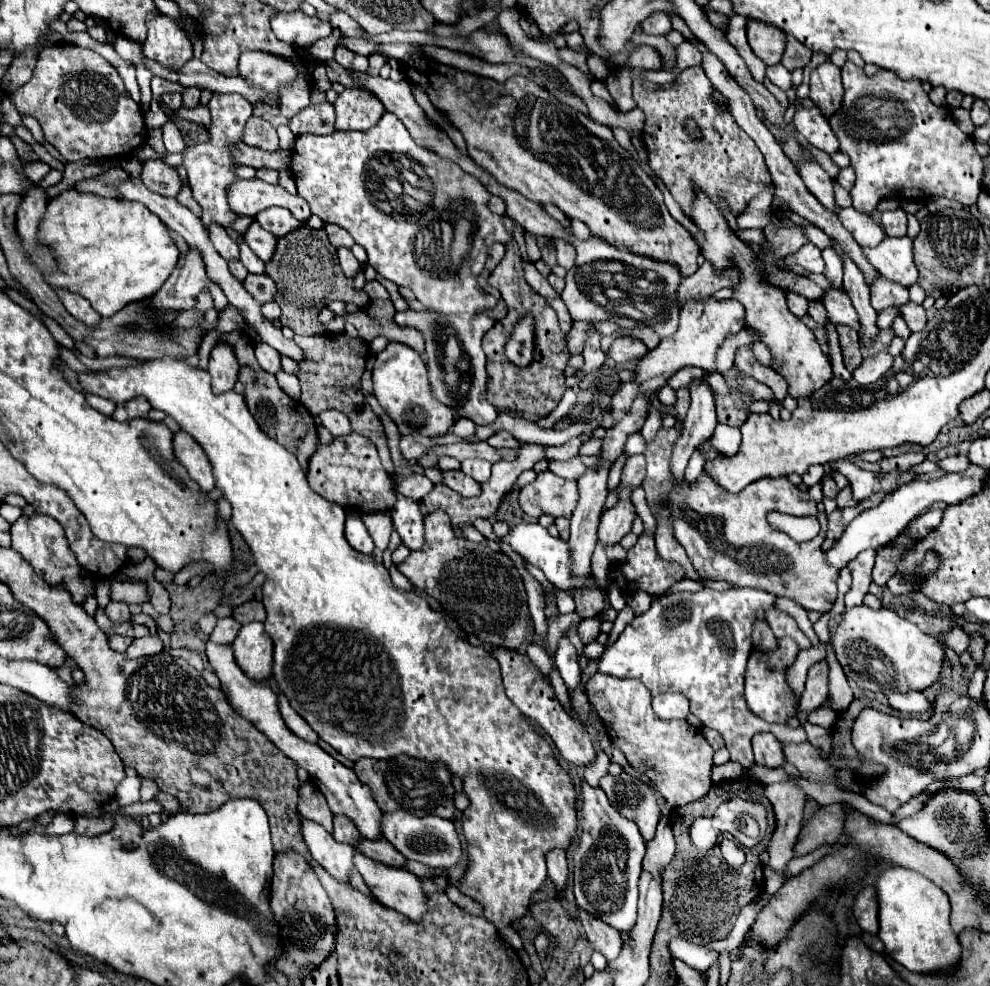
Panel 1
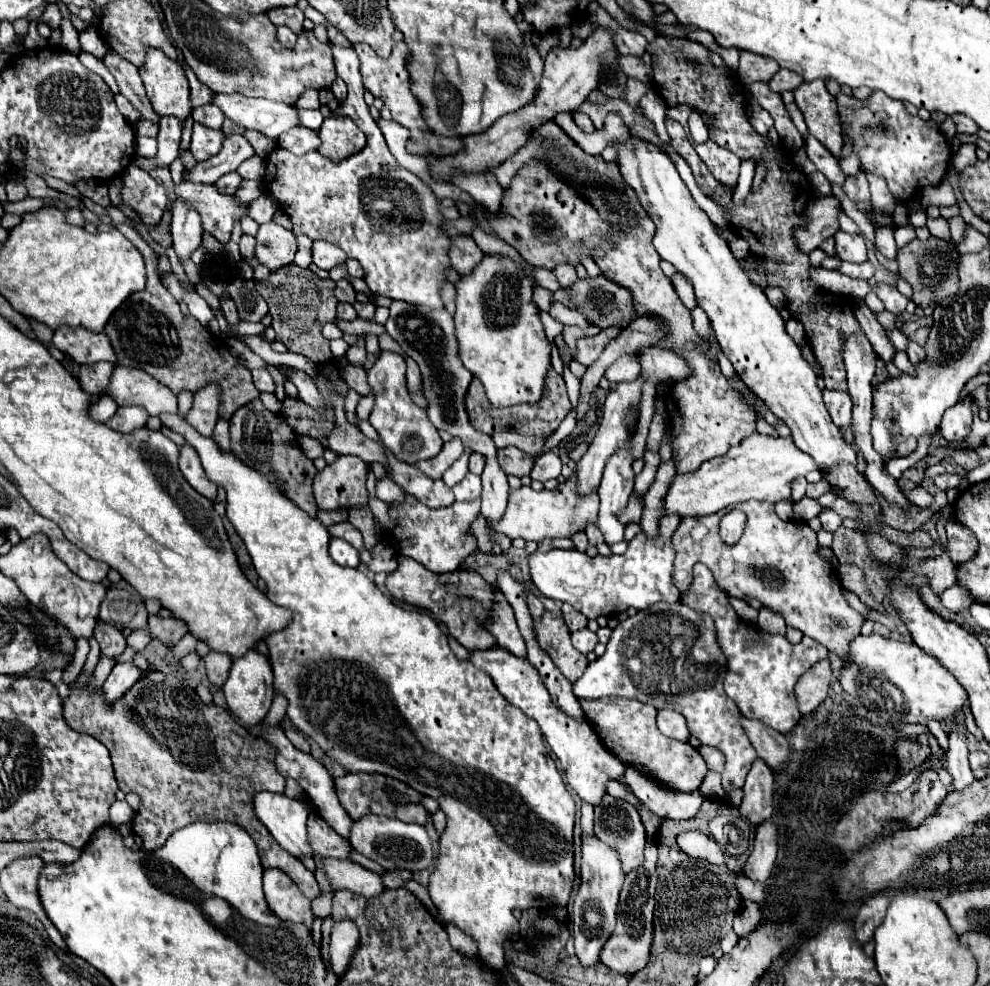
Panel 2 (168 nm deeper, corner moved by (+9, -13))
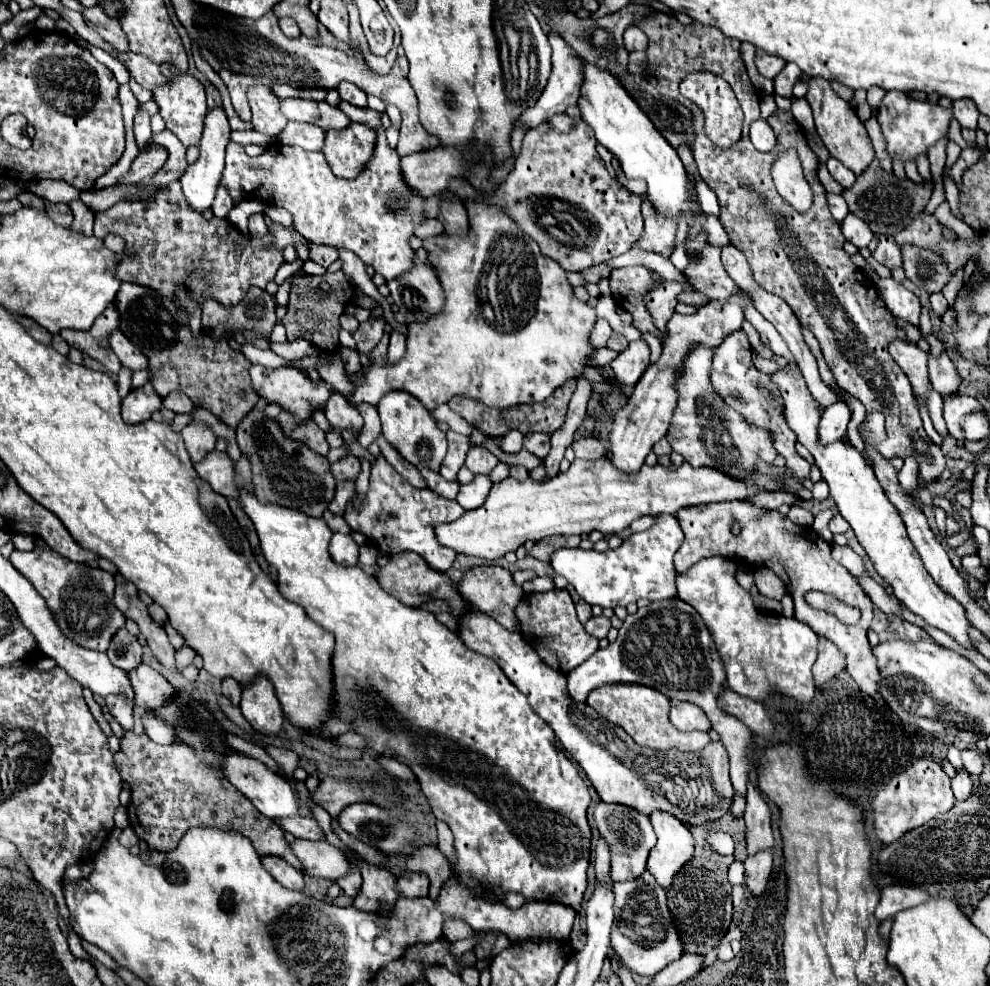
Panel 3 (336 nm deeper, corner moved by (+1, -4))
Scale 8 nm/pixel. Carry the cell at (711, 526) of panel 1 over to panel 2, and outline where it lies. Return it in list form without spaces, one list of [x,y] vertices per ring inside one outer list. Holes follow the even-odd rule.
[[[746,501],[738,505],[738,509],[746,513],[746,527],[740,541],[732,547],[722,543],[718,535],[718,523],[724,511],[708,517],[680,519],[680,525],[672,537],[676,549],[672,573],[674,585],[684,593],[692,581],[694,563],[704,563],[714,573],[720,587],[732,597],[756,597],[762,605],[780,613],[786,625],[800,629],[806,637],[826,645],[826,649],[838,655],[844,663],[850,661],[850,641],[860,633],[864,617],[848,605],[834,567],[824,565],[818,553],[820,547],[816,533],[806,523],[782,521],[776,515],[774,505],[768,501]]]

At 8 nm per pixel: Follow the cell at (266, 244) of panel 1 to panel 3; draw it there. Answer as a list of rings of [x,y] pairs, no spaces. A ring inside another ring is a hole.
[[[254,214],[250,218],[248,228],[250,228],[250,236],[266,236],[266,232],[268,232],[268,226],[266,226],[262,214]]]

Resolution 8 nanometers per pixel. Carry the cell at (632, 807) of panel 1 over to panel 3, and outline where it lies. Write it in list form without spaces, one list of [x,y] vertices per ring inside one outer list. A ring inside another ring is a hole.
[[[598,802],[594,808],[594,822],[600,830],[600,834],[608,840],[610,854],[612,854],[612,876],[614,882],[618,880],[630,880],[640,876],[646,870],[646,860],[650,850],[656,844],[656,834],[650,824],[650,818],[636,808],[624,806],[624,804],[608,804]]]

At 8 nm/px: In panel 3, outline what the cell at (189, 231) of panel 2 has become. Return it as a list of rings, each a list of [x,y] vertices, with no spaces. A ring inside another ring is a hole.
[[[220,108],[210,110],[206,114],[206,120],[204,120],[204,134],[202,134],[202,140],[200,140],[200,158],[194,164],[190,164],[190,168],[186,168],[186,172],[180,180],[184,196],[190,204],[190,208],[194,208],[194,212],[202,214],[214,202],[216,188],[218,188],[218,182],[220,182],[222,170],[224,170],[224,150],[226,150],[228,140],[230,140],[230,126],[228,126],[226,112],[220,110]]]

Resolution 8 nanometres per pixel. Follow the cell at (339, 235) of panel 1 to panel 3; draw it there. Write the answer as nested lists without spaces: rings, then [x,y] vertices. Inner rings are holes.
[[[314,244],[314,248],[310,248],[310,260],[318,262],[320,266],[328,268],[332,262],[338,260],[338,252],[332,246],[324,246],[324,244]]]

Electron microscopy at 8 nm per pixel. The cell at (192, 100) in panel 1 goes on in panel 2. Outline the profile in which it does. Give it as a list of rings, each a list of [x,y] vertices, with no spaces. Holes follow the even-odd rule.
[[[162,117],[158,133],[158,153],[154,157],[138,157],[136,165],[142,165],[142,169],[148,171],[156,167],[168,167],[178,157],[180,133],[182,133],[182,123],[176,117]]]

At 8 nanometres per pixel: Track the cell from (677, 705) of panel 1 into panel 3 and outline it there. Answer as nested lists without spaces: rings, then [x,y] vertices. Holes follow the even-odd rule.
[[[672,702],[672,710],[670,710],[670,722],[678,728],[678,730],[710,730],[710,722],[706,718],[706,714],[690,702]]]

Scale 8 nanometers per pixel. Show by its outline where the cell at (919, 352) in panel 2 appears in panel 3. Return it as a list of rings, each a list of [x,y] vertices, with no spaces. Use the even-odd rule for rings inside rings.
[[[942,352],[940,356],[928,354],[928,372],[930,372],[930,382],[942,396],[958,390],[960,378],[946,352]]]

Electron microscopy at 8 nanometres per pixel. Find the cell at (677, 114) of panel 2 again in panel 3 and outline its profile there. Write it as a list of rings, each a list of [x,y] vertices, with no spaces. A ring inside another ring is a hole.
[[[698,72],[698,74],[682,80],[680,94],[688,96],[688,100],[694,102],[704,112],[704,132],[714,146],[732,148],[740,140],[744,116],[742,116],[742,108],[738,104],[736,96],[734,96],[730,84],[726,84],[726,80],[722,80],[720,76],[714,76],[710,72]]]

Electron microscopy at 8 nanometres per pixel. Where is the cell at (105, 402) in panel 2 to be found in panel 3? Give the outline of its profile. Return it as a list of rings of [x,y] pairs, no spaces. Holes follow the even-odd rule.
[[[122,368],[118,374],[118,394],[120,398],[126,398],[126,394],[130,392],[130,376],[132,372],[128,368]]]

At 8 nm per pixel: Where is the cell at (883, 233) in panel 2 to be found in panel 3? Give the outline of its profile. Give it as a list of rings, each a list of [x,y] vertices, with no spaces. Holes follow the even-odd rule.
[[[882,234],[880,236],[880,244],[874,252],[874,258],[884,264],[886,268],[894,268],[894,266],[902,266],[902,252],[900,252],[900,246],[896,244],[894,236],[886,236]]]

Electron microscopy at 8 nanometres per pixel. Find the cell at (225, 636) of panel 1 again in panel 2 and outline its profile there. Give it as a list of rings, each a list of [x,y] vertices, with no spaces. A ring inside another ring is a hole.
[[[208,653],[206,659],[206,673],[208,673],[208,681],[222,689],[222,685],[226,683],[226,677],[228,677],[228,671],[230,671],[230,665],[232,665],[232,659],[228,655],[222,655],[222,653]]]

